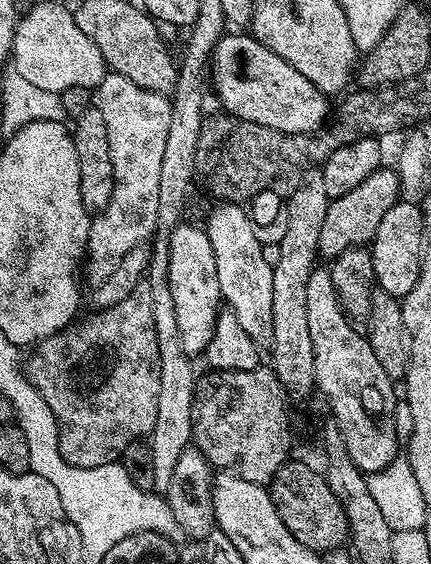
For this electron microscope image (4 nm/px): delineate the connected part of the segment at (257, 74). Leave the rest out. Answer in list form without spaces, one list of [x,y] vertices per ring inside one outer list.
[[[226,32],[212,50],[211,86],[217,89],[217,98],[221,101],[220,109],[228,115],[250,121],[251,124],[265,125],[284,134],[311,134],[326,125],[325,117],[329,114],[330,99],[303,72],[295,72],[283,56],[275,56],[249,32]]]

